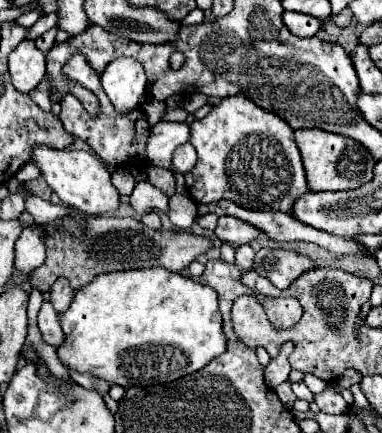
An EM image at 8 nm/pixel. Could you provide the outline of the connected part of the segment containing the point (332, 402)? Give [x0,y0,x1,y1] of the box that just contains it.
[315,388,349,414]

